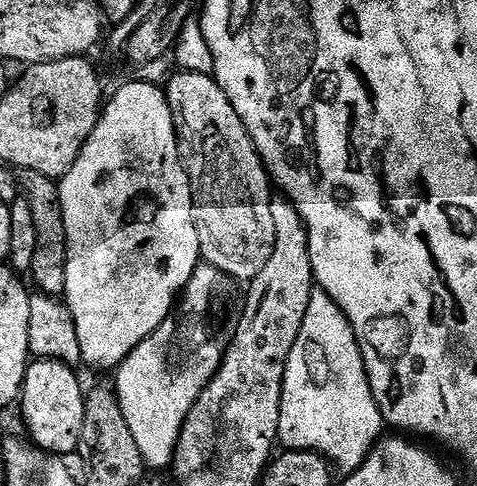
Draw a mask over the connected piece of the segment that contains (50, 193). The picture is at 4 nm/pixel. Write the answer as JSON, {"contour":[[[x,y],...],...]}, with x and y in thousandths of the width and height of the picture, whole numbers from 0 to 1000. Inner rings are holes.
{"contour":[[[48,350],[38,358],[44,405],[67,420],[67,453],[75,461],[75,521],[67,533],[61,570],[82,599],[107,613],[130,613],[138,601],[138,545],[143,543],[143,486],[134,469],[134,436],[126,420],[122,374],[84,354]]]}

